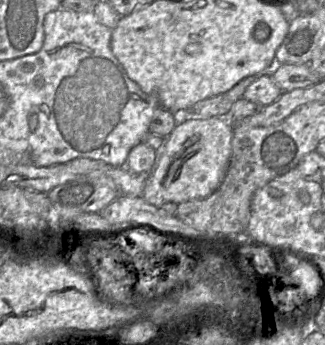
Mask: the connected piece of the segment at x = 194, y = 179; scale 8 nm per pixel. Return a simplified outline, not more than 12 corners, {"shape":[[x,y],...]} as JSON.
{"shape":[[228,117],[186,119],[157,149],[142,197],[210,196],[229,167]]}

